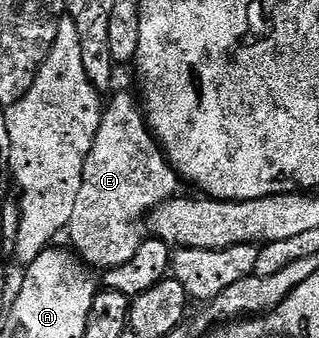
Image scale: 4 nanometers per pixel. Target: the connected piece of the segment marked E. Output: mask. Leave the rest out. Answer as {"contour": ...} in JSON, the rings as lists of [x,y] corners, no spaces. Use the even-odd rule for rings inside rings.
{"contour":[[[116,94],[112,95],[114,98],[110,102],[108,99],[107,105],[102,109],[99,132],[95,132],[91,152],[83,166],[83,184],[76,200],[73,219],[67,227],[67,235],[73,241],[72,249],[81,261],[101,272],[119,268],[119,264],[127,264],[127,260],[131,260],[131,256],[139,252],[143,241],[141,226],[143,230],[143,223],[152,215],[156,206],[178,197],[180,190],[177,189],[183,186],[182,179],[161,149],[161,143],[149,128],[149,121],[145,119],[145,111],[138,95]]]}

